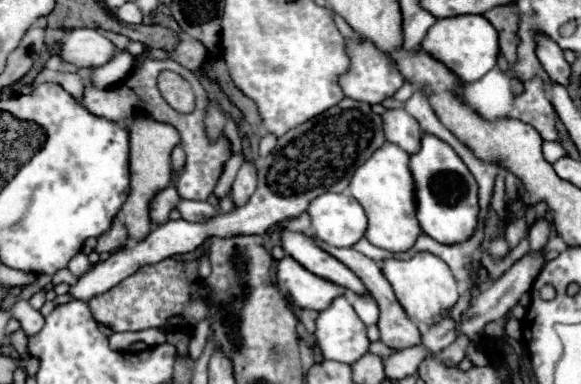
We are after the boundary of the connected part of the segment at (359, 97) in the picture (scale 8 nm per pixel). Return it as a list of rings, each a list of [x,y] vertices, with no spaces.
[[[360,37],[360,41],[346,39],[346,55],[350,59],[350,69],[338,77],[338,83],[344,91],[344,95],[350,99],[374,105],[374,103],[384,101],[386,97],[392,97],[392,93],[396,89],[400,89],[406,81],[404,75],[398,71],[396,61],[388,53],[382,53],[372,41],[364,39],[364,37]]]

